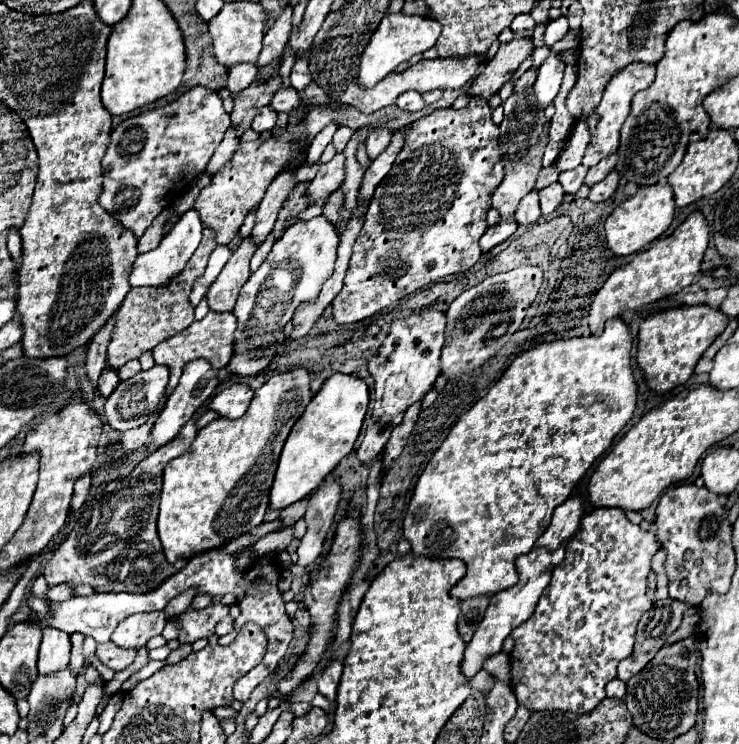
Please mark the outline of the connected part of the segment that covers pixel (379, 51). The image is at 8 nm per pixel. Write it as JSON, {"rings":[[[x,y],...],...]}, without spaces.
{"rings":[[[403,12],[387,14],[381,20],[379,28],[375,30],[371,44],[363,52],[361,66],[359,66],[359,84],[367,86],[367,88],[375,86],[381,78],[385,78],[389,72],[393,72],[401,62],[407,62],[415,54],[423,54],[425,50],[433,48],[439,34],[441,34],[441,24],[437,20],[431,20],[429,16],[407,16]]]}

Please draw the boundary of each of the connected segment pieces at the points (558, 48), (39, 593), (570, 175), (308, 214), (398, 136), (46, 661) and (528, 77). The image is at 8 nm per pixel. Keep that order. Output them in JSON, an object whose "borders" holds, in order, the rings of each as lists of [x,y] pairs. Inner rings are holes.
{"borders":[[[[570,30],[567,35],[560,41],[556,42],[550,50],[552,52],[561,53],[568,49],[573,49],[578,47],[579,45],[579,38],[575,34],[576,31]],[[571,31],[571,32],[570,32]]],[[[40,574],[40,576],[37,576],[33,581],[31,591],[33,592],[33,594],[35,594],[35,596],[43,598],[43,600],[47,602],[47,605],[50,606],[52,601],[48,600],[46,597],[47,588],[48,585],[45,581],[45,578],[42,574]]],[[[577,166],[577,168],[573,168],[573,170],[569,170],[569,172],[561,172],[561,176],[559,176],[559,184],[563,186],[563,190],[567,192],[567,194],[577,194],[577,190],[581,188],[581,184],[583,184],[583,178],[585,178],[585,174],[587,174],[587,166]]],[[[313,204],[313,206],[309,206],[305,212],[301,212],[299,216],[295,216],[295,218],[291,218],[289,222],[287,222],[287,226],[285,228],[289,228],[289,226],[293,226],[295,222],[301,222],[301,220],[309,220],[309,218],[313,218],[313,216],[319,216],[323,212],[323,208],[321,206],[317,206],[317,204]]],[[[397,130],[397,132],[393,134],[393,140],[391,140],[391,144],[387,146],[387,150],[385,150],[383,154],[379,154],[379,156],[371,162],[371,166],[367,168],[365,178],[363,178],[363,184],[361,184],[361,190],[359,190],[359,200],[363,200],[363,196],[367,196],[367,200],[373,196],[375,188],[379,186],[379,182],[381,182],[381,180],[387,176],[387,172],[391,170],[391,166],[393,166],[397,154],[401,152],[403,144],[405,144],[405,132],[403,132],[403,130]]],[[[43,628],[43,642],[39,648],[39,674],[51,674],[69,664],[71,640],[69,634],[55,628]]],[[[533,66],[515,82],[515,90],[527,90],[535,82],[535,78],[537,78],[537,68]]]]}

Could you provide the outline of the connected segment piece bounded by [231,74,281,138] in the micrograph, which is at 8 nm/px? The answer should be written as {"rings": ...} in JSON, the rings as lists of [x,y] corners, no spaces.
{"rings":[[[275,74],[265,84],[253,82],[247,90],[243,90],[235,98],[235,108],[231,112],[231,126],[237,128],[237,138],[241,138],[243,132],[251,128],[251,122],[257,116],[257,112],[271,102],[275,90],[279,90],[279,88],[281,88],[281,78],[279,78],[279,74]]]}

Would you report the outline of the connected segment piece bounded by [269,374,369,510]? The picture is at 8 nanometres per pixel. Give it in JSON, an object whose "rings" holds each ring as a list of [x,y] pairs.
{"rings":[[[333,374],[329,380],[325,380],[323,388],[307,406],[305,416],[295,422],[295,428],[291,430],[283,446],[269,498],[271,510],[285,510],[293,502],[307,498],[315,488],[319,488],[319,484],[325,480],[329,472],[333,472],[339,460],[353,450],[367,406],[369,406],[369,390],[361,378],[347,374]]]}

